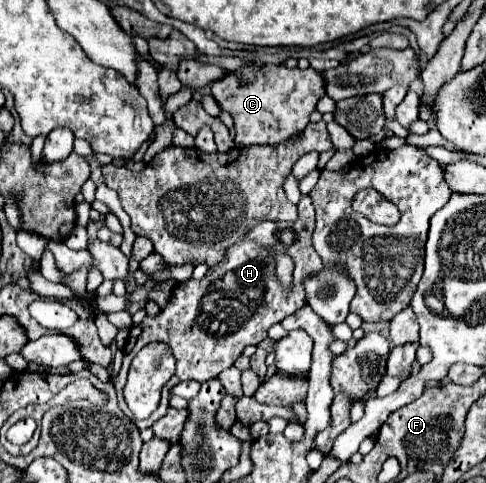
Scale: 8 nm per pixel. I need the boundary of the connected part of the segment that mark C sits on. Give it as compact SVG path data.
M264 65L264 67L242 67L240 71L236 71L236 73L226 73L226 77L224 79L220 79L220 81L214 81L212 83L212 97L216 99L216 103L220 105L220 109L222 111L228 111L228 113L232 113L232 117L234 117L234 123L236 123L236 137L234 137L234 141L236 141L236 147L246 147L246 145L264 145L264 143L270 143L270 145L274 145L274 143L282 143L282 141L286 141L286 139L290 139L290 137L294 137L294 135L298 135L308 123L310 123L310 113L316 109L316 103L318 103L318 99L320 97L324 97L324 79L322 79L322 75L318 73L318 71L314 71L312 67L308 67L306 71L302 71L302 69L288 69L288 67L284 67L284 65Z

